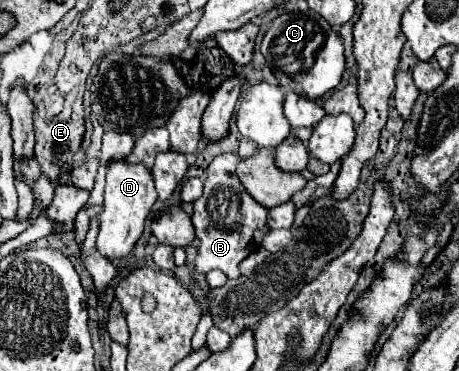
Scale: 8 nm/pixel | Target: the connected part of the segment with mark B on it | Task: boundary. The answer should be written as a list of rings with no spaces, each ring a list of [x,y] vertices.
[[[236,153],[216,155],[214,161],[208,165],[204,193],[200,199],[194,201],[192,223],[196,227],[196,237],[200,241],[198,257],[196,257],[198,273],[220,269],[230,279],[236,279],[240,275],[240,269],[236,267],[260,247],[264,235],[268,233],[268,227],[266,227],[268,207],[262,207],[260,203],[256,203],[256,199],[252,199],[252,195],[242,187],[236,175],[236,165],[240,163],[240,159],[242,157]]]

